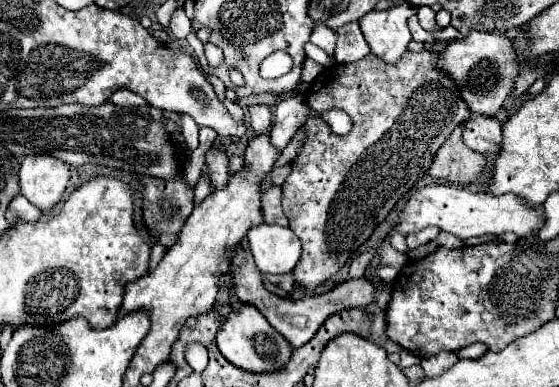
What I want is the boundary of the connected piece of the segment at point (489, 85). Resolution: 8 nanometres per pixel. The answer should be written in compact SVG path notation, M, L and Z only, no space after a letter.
M472 31L470 35L450 41L444 49L438 51L436 69L452 77L456 81L460 95L470 111L484 113L484 115L496 115L504 103L504 99L510 95L514 77L518 75L518 55L514 47L514 33L488 33L488 31Z

